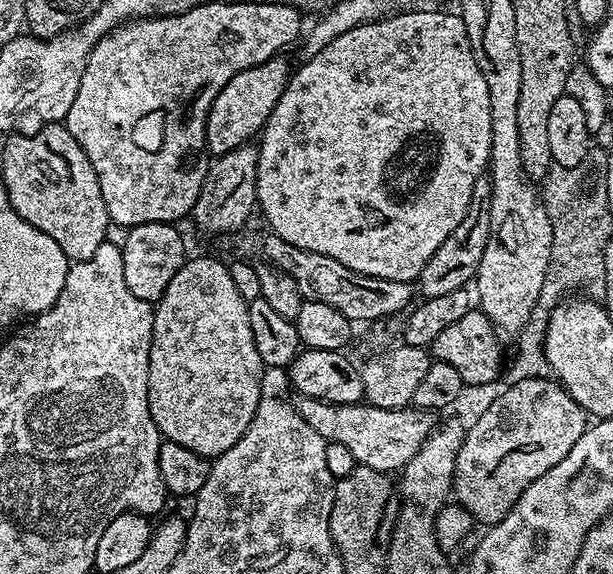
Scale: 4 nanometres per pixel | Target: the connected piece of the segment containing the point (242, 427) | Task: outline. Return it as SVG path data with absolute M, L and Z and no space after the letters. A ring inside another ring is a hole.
M214 257L187 260L176 271L172 283L168 283L168 291L154 305L148 403L159 433L167 441L196 451L196 455L207 459L218 457L248 431L248 423L252 423L252 415L256 415L256 407L264 396L262 372L260 351L256 351L256 339L252 339L250 306L236 291L229 264Z

